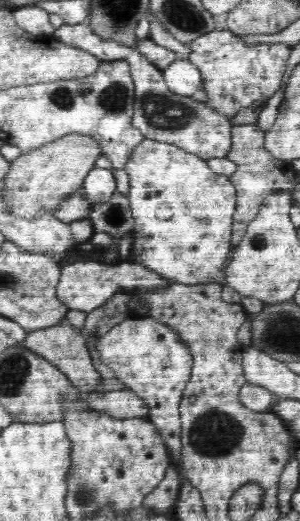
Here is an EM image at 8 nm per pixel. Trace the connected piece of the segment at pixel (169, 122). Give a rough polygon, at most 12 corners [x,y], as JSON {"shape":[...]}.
{"shape":[[87,23],[62,25],[58,41],[105,60],[126,60],[133,127],[209,159],[226,158],[230,120],[170,92],[136,49],[100,39]]}

